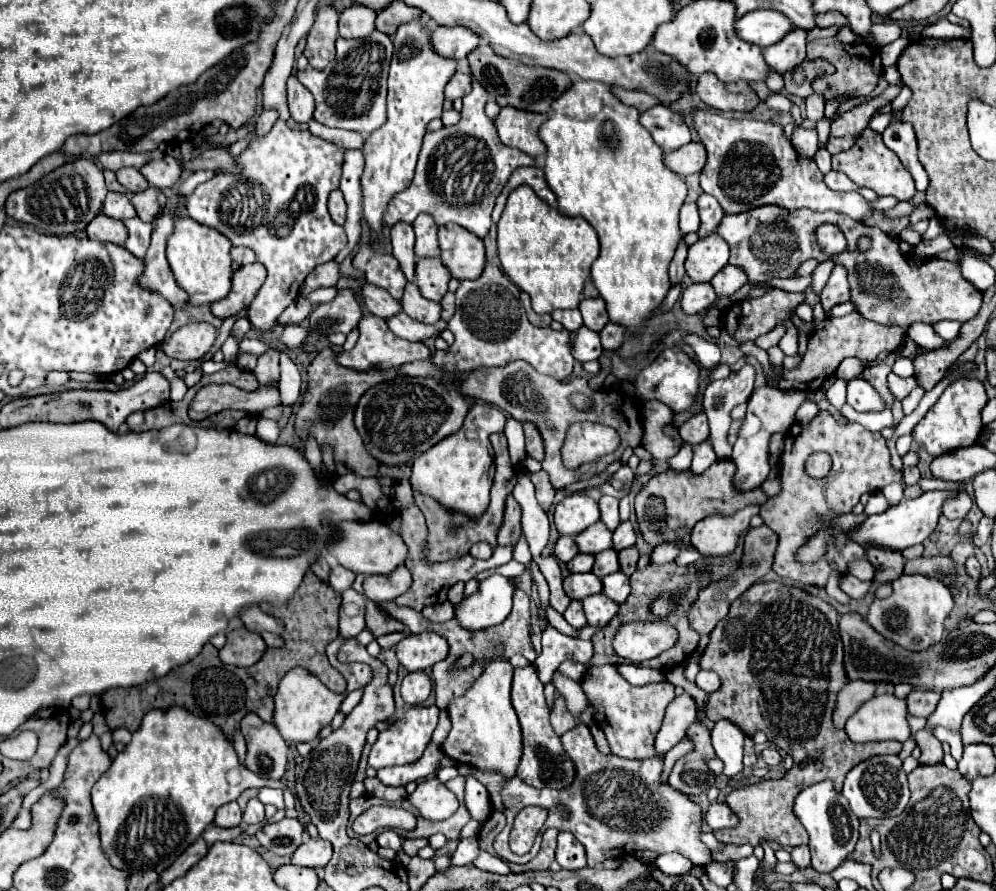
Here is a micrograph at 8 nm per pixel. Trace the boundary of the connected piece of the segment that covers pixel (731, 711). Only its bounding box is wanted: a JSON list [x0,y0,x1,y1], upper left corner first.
[700,581,902,847]

